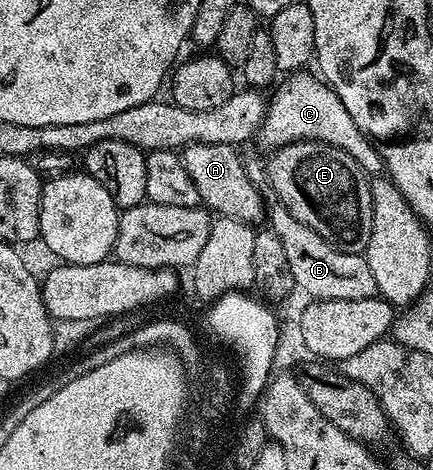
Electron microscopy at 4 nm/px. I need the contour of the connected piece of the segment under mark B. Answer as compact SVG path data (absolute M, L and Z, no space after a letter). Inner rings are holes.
M270 197L265 200L265 204L265 218L268 220L269 230L274 231L276 237L280 237L280 241L284 244L288 266L292 269L294 285L299 292L303 291L304 294L310 295L306 297L314 301L319 299L364 301L378 295L376 277L372 277L372 269L368 269L365 254L344 253L328 245L328 241L324 241L324 237L320 237L316 229L308 229L304 221L296 221L296 217L288 213L288 209L280 200Z

